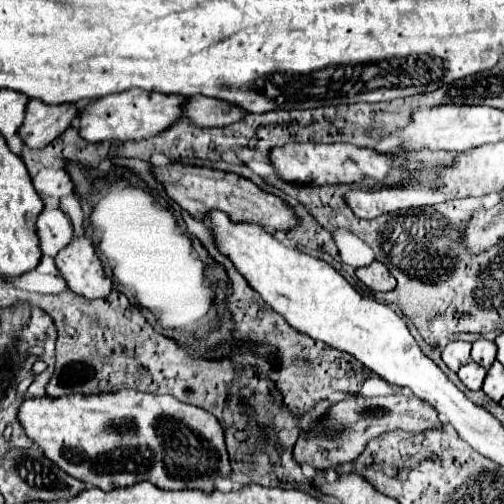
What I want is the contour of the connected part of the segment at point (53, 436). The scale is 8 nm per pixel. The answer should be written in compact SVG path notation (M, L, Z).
M119 390L93 396L29 398L19 406L19 422L49 460L73 478L101 490L149 480L163 490L213 492L215 478L229 478L233 472L219 420L173 396Z

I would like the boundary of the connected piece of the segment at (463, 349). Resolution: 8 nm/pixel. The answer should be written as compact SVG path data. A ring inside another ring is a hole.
M461 340L449 342L441 352L441 358L453 372L457 372L463 364L469 362L469 350L471 350L469 342L461 342Z

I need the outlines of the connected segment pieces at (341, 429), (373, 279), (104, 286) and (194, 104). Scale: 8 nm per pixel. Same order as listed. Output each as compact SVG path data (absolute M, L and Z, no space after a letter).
M347 394L343 400L333 402L323 418L319 418L311 430L303 432L295 444L293 456L299 464L311 464L317 470L327 470L333 464L355 460L375 436L401 428L423 432L429 428L439 428L441 418L431 404L425 404L421 398L407 398L403 394L375 396L367 398L361 394Z
M373 262L365 268L359 268L357 272L357 278L371 290L383 290L383 292L389 292L397 286L397 282L393 280L393 274L389 274L387 266L381 264L381 262Z
M73 238L71 244L55 256L55 264L61 270L69 290L75 294L85 298L109 296L111 280L103 272L103 264L89 240Z
M193 96L193 98L189 98L189 104L185 106L185 116L191 122L195 122L197 126L229 126L229 124L245 118L245 114L247 112L241 112L241 108L237 108L235 104L225 104L223 100L213 100L207 96Z

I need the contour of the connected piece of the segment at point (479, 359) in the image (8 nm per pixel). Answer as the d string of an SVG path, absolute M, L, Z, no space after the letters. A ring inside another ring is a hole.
M481 338L481 340L473 342L473 350L471 350L471 360L473 362L481 364L483 368L489 368L493 364L495 356L497 356L497 344L493 340Z

